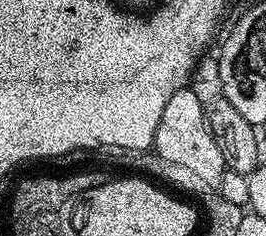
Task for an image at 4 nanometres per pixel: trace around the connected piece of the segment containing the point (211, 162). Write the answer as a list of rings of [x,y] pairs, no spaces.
[[[191,88],[178,90],[173,92],[173,96],[169,96],[169,104],[165,104],[165,112],[161,112],[161,124],[157,124],[153,150],[172,164],[185,168],[185,172],[189,172],[196,183],[204,182],[211,188],[218,187],[221,176],[227,169],[225,160],[221,160],[221,151],[209,132],[203,103],[197,100]]]

